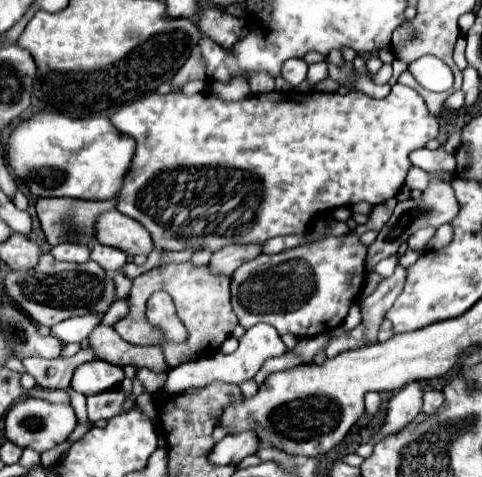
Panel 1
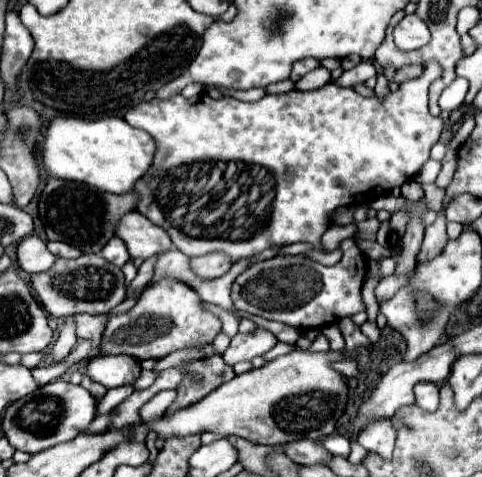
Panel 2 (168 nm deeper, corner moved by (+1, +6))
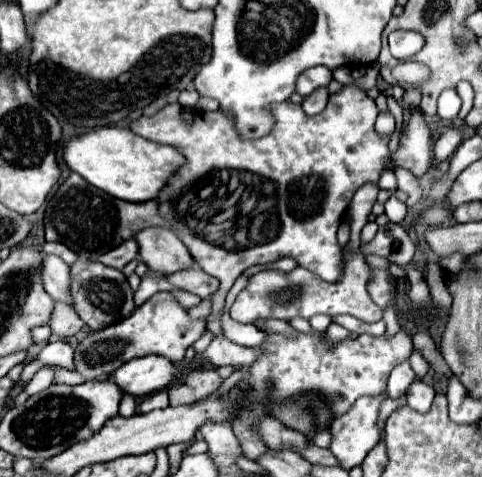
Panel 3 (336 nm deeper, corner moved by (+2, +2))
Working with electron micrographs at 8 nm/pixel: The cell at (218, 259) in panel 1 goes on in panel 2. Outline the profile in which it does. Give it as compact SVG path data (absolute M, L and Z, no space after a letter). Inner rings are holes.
M207 254L207 256L199 256L199 258L191 258L189 266L199 278L215 280L231 268L231 262L227 258L223 258L223 254Z

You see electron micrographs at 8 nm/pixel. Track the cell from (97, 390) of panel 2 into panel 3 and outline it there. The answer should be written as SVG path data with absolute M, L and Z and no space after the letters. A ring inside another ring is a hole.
M56 366L56 382L60 382L60 384L82 384L84 380L86 380L84 376L80 376L76 372L68 372L68 370Z

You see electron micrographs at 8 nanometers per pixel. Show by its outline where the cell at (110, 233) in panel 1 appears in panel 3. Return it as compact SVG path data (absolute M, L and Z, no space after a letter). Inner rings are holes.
M148 228L136 232L138 256L152 270L160 274L172 274L194 266L188 248L168 228Z

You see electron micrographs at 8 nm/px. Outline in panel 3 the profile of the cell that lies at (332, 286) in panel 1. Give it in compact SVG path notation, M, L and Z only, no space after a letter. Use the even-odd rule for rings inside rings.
M344 248L344 274L340 282L324 282L316 278L316 274L310 274L304 268L294 268L292 272L282 270L262 270L254 274L248 282L248 286L236 296L230 316L236 322L256 322L264 318L278 318L278 320L292 320L292 318L306 318L310 320L316 314L326 316L338 316L338 314L350 314L362 322L378 322L382 318L382 310L372 302L372 298L366 292L366 282L370 280L370 266L364 262L362 250L346 250Z

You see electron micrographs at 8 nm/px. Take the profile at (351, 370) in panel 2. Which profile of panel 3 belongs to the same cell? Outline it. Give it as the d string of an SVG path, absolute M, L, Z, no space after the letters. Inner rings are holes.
M228 314L222 316L222 326L224 336L242 346L262 346L264 340L268 338L268 332L258 330L254 324L238 324Z

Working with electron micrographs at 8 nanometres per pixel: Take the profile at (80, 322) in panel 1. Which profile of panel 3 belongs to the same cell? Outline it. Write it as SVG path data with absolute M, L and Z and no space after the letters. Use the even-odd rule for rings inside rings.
M52 366L40 368L40 370L34 374L34 378L30 380L30 384L28 384L24 390L32 396L32 394L38 394L38 392L46 390L52 382L54 382L54 368L52 368Z

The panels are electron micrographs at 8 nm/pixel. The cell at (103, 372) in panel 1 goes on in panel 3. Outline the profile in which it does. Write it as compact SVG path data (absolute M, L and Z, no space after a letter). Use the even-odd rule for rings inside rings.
M144 356L128 360L120 370L114 370L108 380L118 384L122 392L146 396L170 386L180 376L180 370L162 356Z

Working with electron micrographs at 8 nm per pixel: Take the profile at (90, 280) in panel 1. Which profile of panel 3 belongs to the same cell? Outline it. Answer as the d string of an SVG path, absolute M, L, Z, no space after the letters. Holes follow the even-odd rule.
M78 260L70 266L70 298L76 314L88 324L90 330L102 330L134 312L132 288L120 270L108 268L100 262Z

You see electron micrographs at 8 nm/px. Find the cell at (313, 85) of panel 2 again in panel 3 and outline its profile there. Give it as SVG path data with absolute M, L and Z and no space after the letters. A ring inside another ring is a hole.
M322 86L320 90L314 90L312 94L308 94L306 98L304 98L304 102L302 102L302 108L304 108L304 112L308 114L308 116L314 116L314 114L320 114L322 110L324 110L324 106L326 106L326 102L328 102L328 88L326 86Z

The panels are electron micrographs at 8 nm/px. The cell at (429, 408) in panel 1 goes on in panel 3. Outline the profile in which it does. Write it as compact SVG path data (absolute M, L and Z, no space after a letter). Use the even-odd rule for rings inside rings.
M414 382L414 384L408 388L408 392L406 392L408 406L410 406L412 410L416 410L416 412L422 412L422 414L426 414L426 412L430 410L434 396L436 396L434 388L428 386L428 384L424 384L424 382Z

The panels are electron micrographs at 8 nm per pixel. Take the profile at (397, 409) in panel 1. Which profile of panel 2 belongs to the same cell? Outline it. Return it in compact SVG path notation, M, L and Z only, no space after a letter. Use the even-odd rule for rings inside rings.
M381 420L373 422L373 426L367 426L357 440L367 452L379 454L383 460L391 460L393 454L393 444L395 444L395 430L391 420Z

